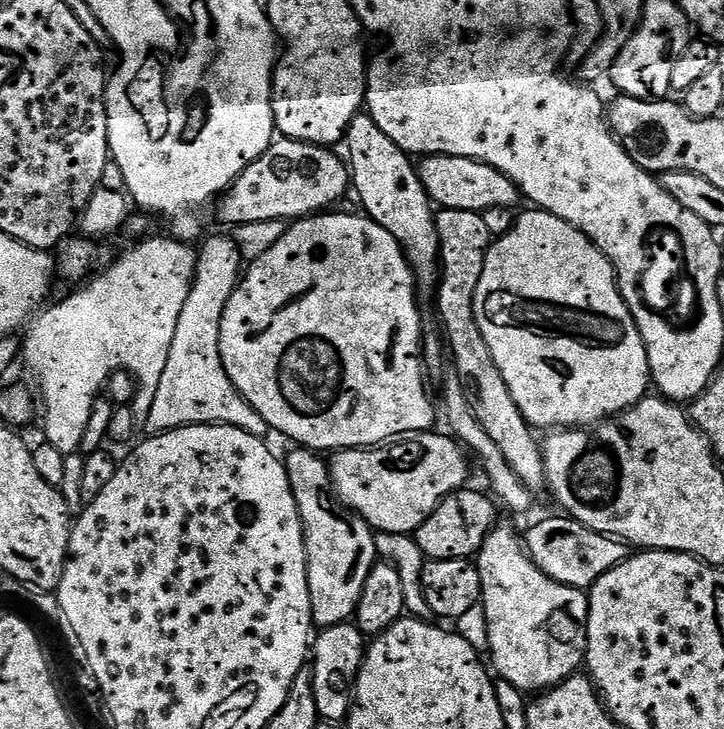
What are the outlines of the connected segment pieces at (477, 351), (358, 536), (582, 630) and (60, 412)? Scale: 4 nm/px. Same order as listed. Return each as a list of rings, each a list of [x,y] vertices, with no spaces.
[[[440,208],[436,212],[436,229],[440,239],[440,278],[434,295],[436,308],[440,311],[440,324],[444,327],[442,334],[456,362],[455,373],[464,383],[470,410],[474,410],[474,418],[482,422],[482,430],[486,430],[494,446],[502,450],[506,462],[510,462],[510,470],[518,474],[533,494],[539,493],[539,488],[543,489],[546,484],[544,449],[541,441],[536,441],[537,433],[532,425],[518,410],[518,402],[514,402],[514,394],[510,394],[510,386],[506,386],[506,378],[502,378],[502,370],[498,370],[498,362],[494,362],[494,354],[490,354],[490,346],[486,346],[486,338],[482,338],[482,330],[478,330],[478,318],[474,314],[478,282],[482,282],[486,254],[494,237],[490,230],[486,230],[483,215],[470,210]]]
[[[303,446],[292,451],[296,452],[286,456],[286,467],[304,527],[312,622],[317,629],[323,630],[347,624],[355,617],[366,578],[378,560],[376,538],[370,525],[336,495],[329,461]]]
[[[493,528],[474,563],[480,571],[480,595],[490,630],[488,652],[494,672],[496,667],[495,675],[525,694],[539,694],[573,675],[579,669],[576,667],[585,663],[588,650],[588,592],[554,582],[554,578],[538,570],[528,557],[521,533],[512,528]]]
[[[144,238],[133,243],[136,245],[129,252],[122,253],[112,265],[109,263],[103,271],[93,275],[86,286],[73,291],[76,292],[73,296],[42,313],[29,330],[28,337],[23,337],[23,355],[28,355],[28,368],[40,383],[38,396],[42,401],[42,416],[44,412],[43,439],[60,452],[80,452],[82,434],[86,434],[86,422],[90,422],[96,397],[101,395],[102,387],[107,385],[113,372],[127,372],[138,382],[141,401],[152,400],[156,384],[162,382],[166,358],[170,358],[170,342],[174,342],[178,330],[178,314],[182,314],[182,306],[186,306],[186,298],[196,279],[197,249],[191,243],[175,238],[152,239]]]

